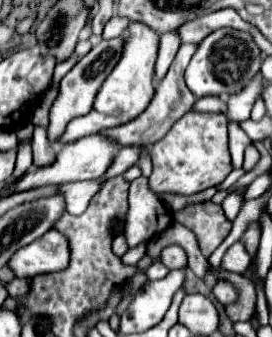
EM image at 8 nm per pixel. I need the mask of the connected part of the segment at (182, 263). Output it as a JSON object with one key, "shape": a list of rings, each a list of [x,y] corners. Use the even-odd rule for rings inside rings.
{"shape":[[[168,246],[162,250],[162,264],[168,268],[168,270],[182,270],[188,266],[186,262],[186,252],[180,248],[180,246]]]}

